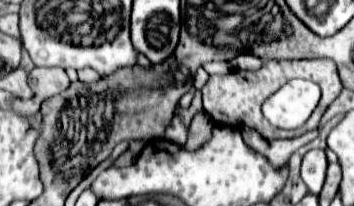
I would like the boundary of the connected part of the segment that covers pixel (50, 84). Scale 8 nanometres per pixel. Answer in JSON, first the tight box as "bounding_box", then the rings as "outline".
{"bounding_box":[29,70,69,100],"outline":[[[31,70],[29,72],[29,86],[35,92],[37,100],[45,100],[65,92],[69,86],[69,78],[65,70]]]}

